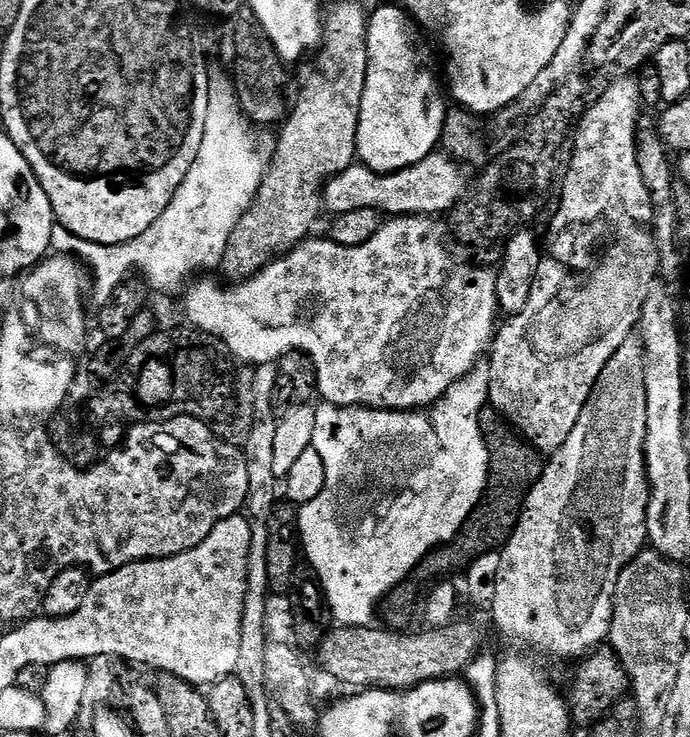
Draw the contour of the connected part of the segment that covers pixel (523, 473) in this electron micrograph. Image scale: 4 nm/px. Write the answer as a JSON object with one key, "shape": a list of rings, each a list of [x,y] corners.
{"shape":[[[485,406],[480,411],[480,429],[488,451],[488,484],[480,497],[476,509],[468,516],[468,521],[460,527],[456,539],[443,545],[435,553],[429,554],[418,565],[418,577],[424,584],[443,581],[452,571],[463,573],[474,561],[484,554],[500,552],[518,526],[524,512],[524,503],[530,490],[538,481],[542,471],[542,456],[527,440],[521,438],[506,423],[503,416]]]}

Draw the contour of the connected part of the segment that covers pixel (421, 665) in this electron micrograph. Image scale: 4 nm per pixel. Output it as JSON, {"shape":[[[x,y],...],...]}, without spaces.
{"shape":[[[453,622],[444,628],[423,630],[424,632],[418,633],[417,636],[403,636],[403,631],[385,630],[383,627],[376,628],[377,626],[366,628],[336,626],[318,645],[320,664],[330,679],[345,684],[348,690],[382,688],[386,692],[407,692],[409,688],[416,688],[431,680],[451,680],[467,673],[477,663],[476,655],[480,652],[479,630],[472,624],[460,623]]]}

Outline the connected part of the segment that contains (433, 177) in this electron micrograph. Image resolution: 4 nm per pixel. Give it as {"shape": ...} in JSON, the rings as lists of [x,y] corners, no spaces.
{"shape":[[[437,150],[431,152],[421,164],[404,168],[401,172],[379,174],[371,172],[363,164],[356,162],[341,176],[334,176],[325,185],[322,204],[332,211],[333,217],[345,216],[351,212],[374,211],[388,218],[397,216],[439,217],[439,212],[451,213],[452,209],[464,199],[464,172],[451,155]]]}

